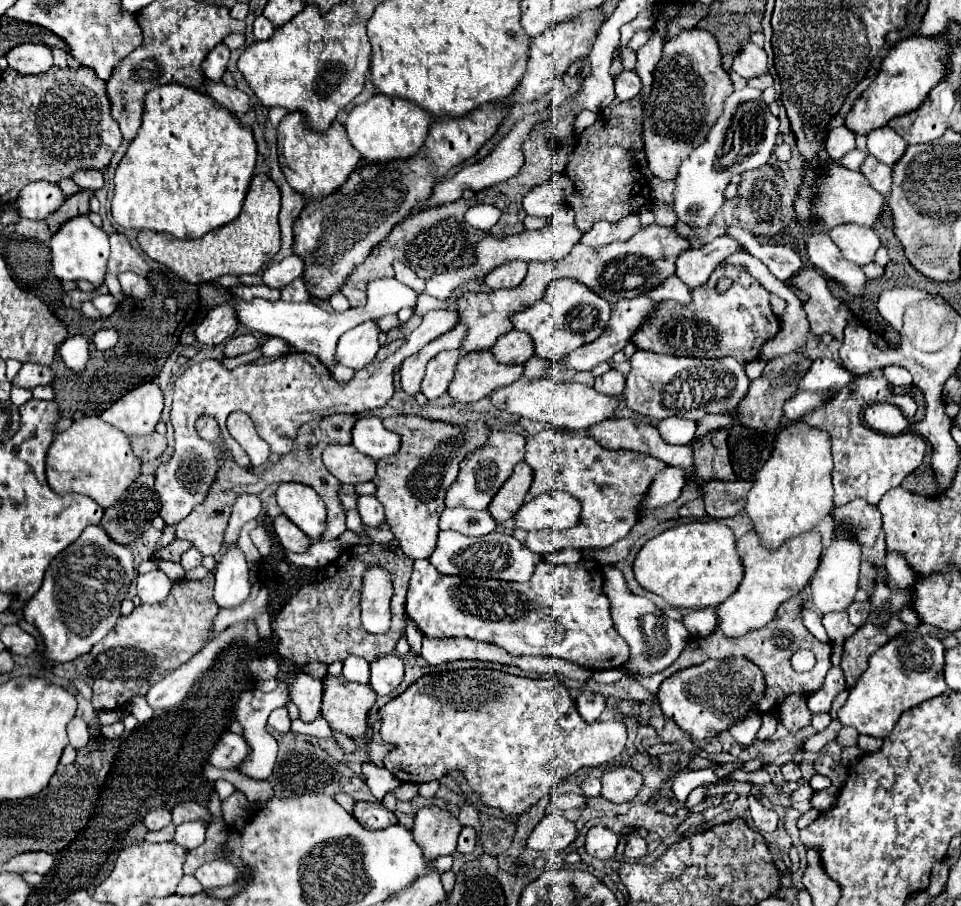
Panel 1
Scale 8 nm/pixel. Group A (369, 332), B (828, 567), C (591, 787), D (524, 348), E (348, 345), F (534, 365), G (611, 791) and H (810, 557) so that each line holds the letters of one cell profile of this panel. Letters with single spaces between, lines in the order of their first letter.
A E
B
C
D
F
G
H

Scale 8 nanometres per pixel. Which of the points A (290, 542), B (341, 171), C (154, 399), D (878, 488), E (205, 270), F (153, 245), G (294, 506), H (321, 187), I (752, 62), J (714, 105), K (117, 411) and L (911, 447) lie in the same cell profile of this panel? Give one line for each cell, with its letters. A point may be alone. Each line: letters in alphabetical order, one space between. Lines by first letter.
A
B H
C K
D L
E F
G
I
J

